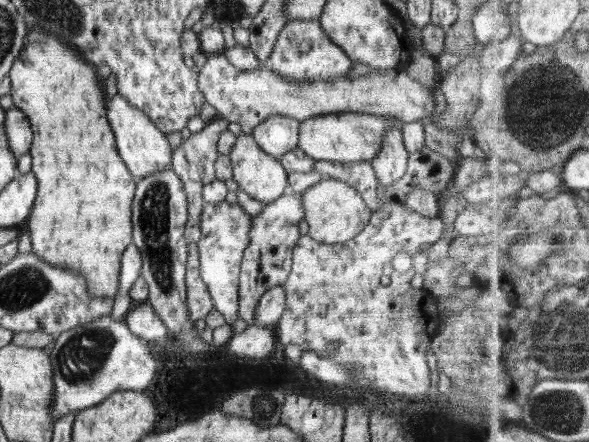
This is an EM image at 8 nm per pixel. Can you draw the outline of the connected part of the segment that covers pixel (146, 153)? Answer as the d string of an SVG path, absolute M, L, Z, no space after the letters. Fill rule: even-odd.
M108 94L112 98L106 100L106 114L112 126L112 132L116 136L116 146L120 158L126 163L128 170L135 180L156 174L162 169L172 169L173 151L170 142L166 139L166 134L160 131L149 118L146 112L130 104L128 100L118 94Z

